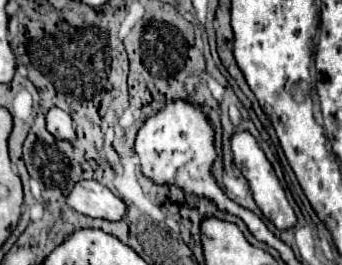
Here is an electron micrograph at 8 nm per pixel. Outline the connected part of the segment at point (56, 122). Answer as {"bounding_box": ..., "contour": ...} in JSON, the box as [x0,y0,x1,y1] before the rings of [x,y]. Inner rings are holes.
{"bounding_box":[47,107,75,139],"contour":[[[53,107],[47,111],[47,131],[55,137],[55,139],[73,139],[75,135],[75,127],[73,127],[73,119],[67,111]]]}

